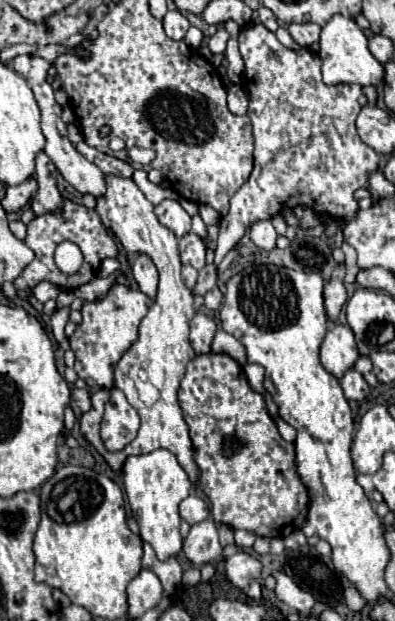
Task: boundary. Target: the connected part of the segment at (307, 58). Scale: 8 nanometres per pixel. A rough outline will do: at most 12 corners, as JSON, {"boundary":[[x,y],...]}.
{"boundary":[[242,27],[254,171],[214,263],[250,223],[304,205],[352,219],[378,169],[358,85]]}

